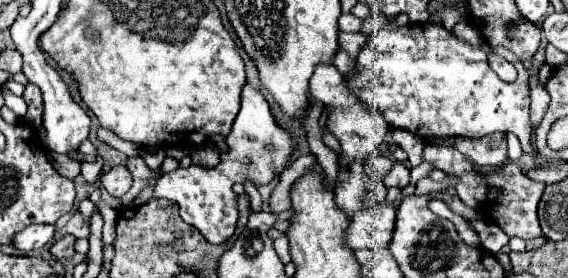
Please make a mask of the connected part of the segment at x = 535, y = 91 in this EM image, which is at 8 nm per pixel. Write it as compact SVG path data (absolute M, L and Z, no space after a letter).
M536 75L530 77L530 99L530 120L532 127L535 129L539 125L542 115L544 115L546 107L548 107L548 101L550 101L548 93L544 91L544 85L538 83Z

